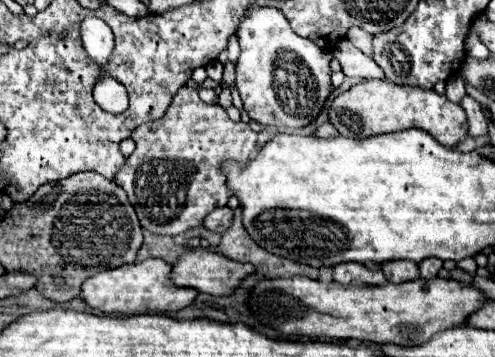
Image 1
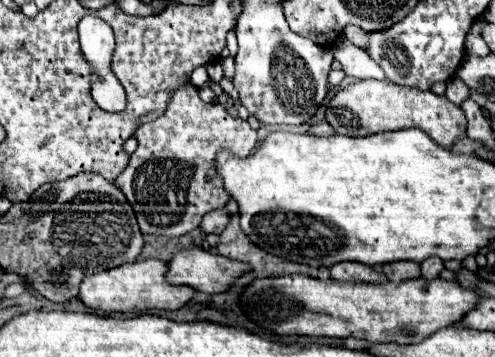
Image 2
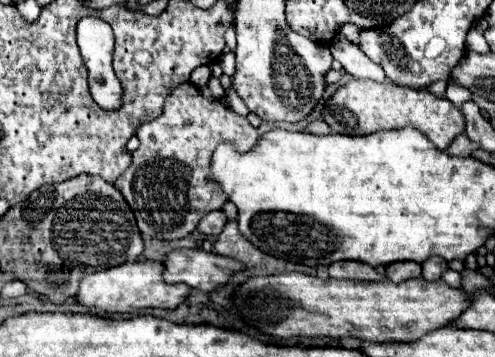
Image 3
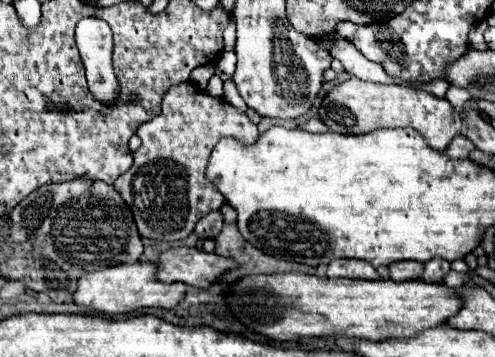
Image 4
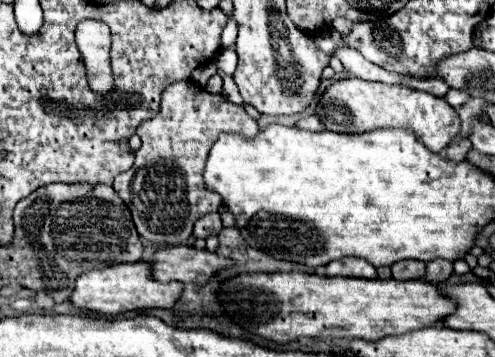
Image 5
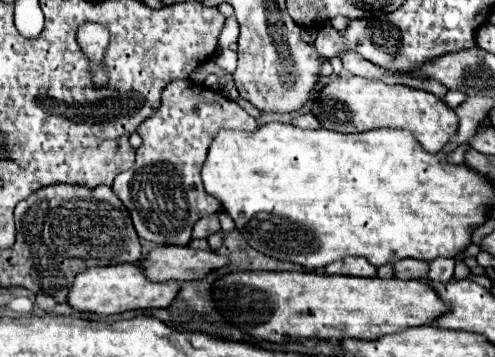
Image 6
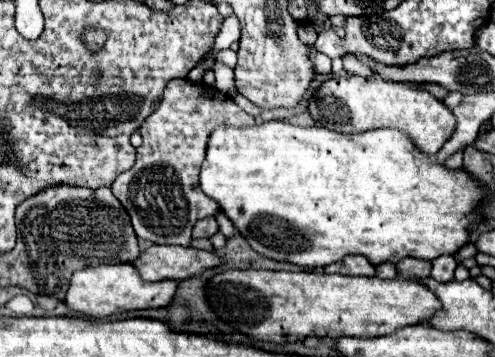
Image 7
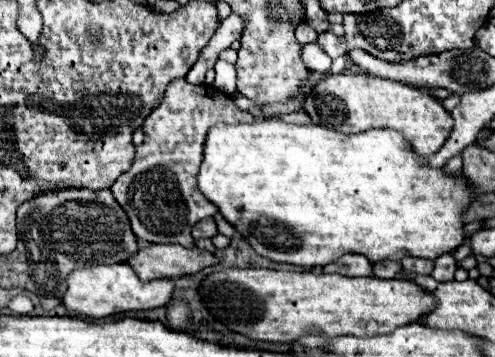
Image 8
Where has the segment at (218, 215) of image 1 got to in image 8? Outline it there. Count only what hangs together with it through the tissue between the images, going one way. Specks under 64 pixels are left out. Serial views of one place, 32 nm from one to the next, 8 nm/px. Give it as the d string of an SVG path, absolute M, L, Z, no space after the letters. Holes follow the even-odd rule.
M204 218L204 220L200 220L200 222L192 228L194 240L198 240L198 238L214 238L216 234L218 234L218 230L216 230L214 218Z

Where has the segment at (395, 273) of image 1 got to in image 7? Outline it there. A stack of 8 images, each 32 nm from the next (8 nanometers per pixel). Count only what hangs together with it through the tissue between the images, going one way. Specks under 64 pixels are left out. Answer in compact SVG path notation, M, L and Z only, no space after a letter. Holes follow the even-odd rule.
M404 258L396 264L400 278L428 278L432 264L428 260L418 258Z

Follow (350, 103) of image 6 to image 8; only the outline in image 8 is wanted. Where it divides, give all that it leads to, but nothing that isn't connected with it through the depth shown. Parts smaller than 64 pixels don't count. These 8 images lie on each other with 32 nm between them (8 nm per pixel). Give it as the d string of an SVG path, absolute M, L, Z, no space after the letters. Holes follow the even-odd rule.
M328 74L312 88L310 96L306 96L304 108L314 124L342 134L354 134L368 128L398 130L412 148L426 158L440 150L448 132L452 132L450 112L428 90L366 74Z

